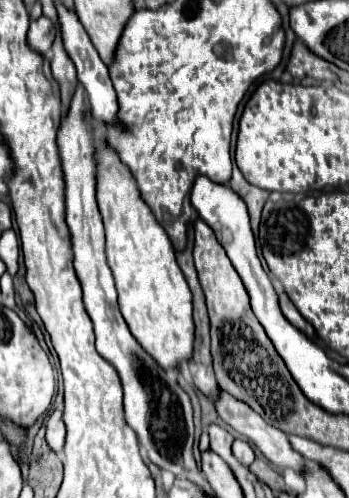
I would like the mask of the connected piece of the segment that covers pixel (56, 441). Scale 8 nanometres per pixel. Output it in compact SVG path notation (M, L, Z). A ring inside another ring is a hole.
M53 410L47 420L47 444L55 452L61 452L63 444L65 444L65 424L63 424L61 416L63 416L61 410Z

